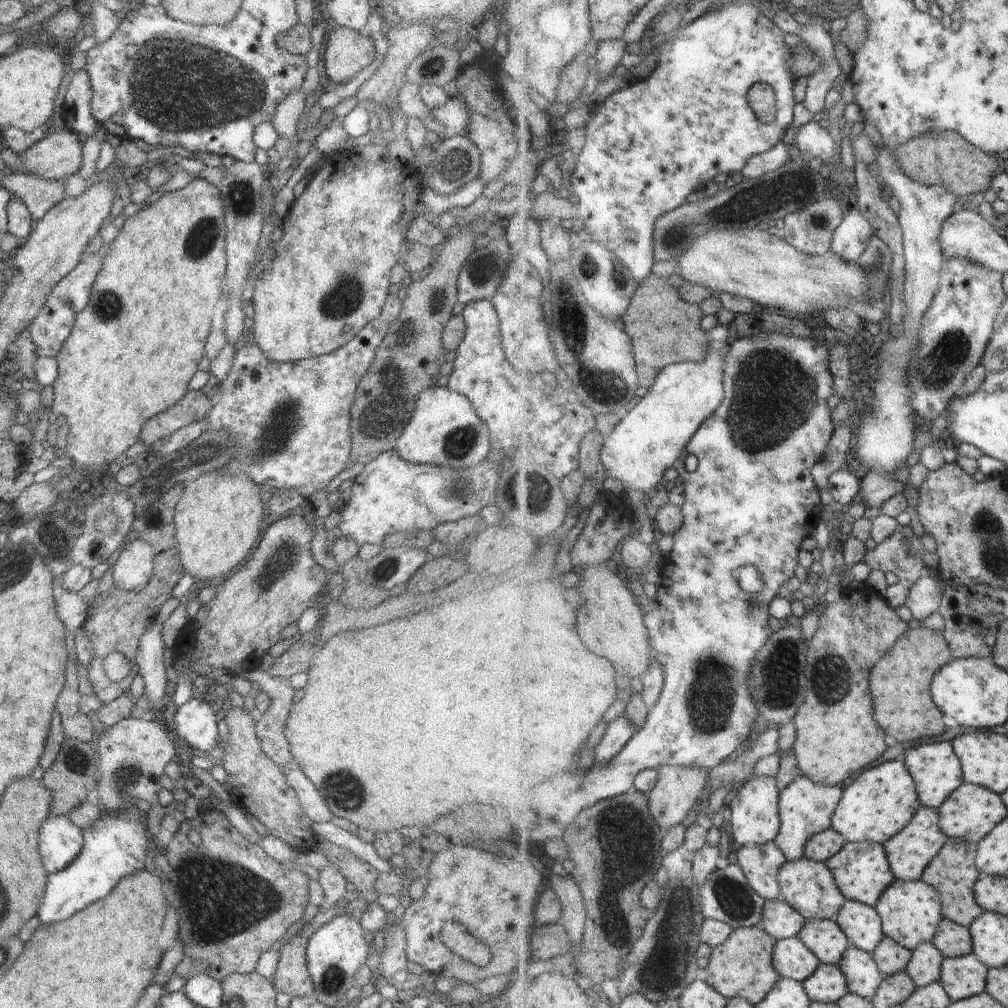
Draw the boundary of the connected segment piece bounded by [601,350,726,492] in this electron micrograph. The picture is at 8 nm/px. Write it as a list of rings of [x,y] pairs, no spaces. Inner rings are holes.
[[[712,350],[708,362],[672,364],[660,374],[656,388],[608,435],[601,457],[608,476],[621,480],[624,491],[659,488],[670,468],[679,462],[694,435],[724,402],[724,356]]]

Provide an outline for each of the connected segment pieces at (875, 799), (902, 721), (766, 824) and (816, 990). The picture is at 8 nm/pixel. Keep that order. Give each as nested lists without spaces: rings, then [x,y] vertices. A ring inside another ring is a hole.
[[[904,761],[884,762],[874,768],[845,789],[843,802],[836,809],[833,828],[847,837],[848,843],[870,841],[884,845],[903,831],[923,806],[916,779]]]
[[[931,628],[909,629],[896,643],[892,652],[880,660],[876,672],[872,672],[872,692],[876,696],[876,720],[892,736],[900,736],[900,742],[938,738],[946,732],[944,712],[932,698],[934,676],[954,660],[954,653],[945,633]]]
[[[777,775],[756,776],[739,788],[739,793],[727,809],[727,826],[734,842],[734,848],[738,849],[748,845],[764,846],[777,840],[783,827],[781,792]]]
[[[823,963],[819,970],[803,983],[813,1002],[838,1003],[851,992],[843,969],[828,963]]]

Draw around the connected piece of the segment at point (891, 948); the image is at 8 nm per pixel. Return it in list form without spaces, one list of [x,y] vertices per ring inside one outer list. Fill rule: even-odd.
[[[886,935],[874,955],[880,970],[887,977],[906,971],[912,962],[914,951]]]

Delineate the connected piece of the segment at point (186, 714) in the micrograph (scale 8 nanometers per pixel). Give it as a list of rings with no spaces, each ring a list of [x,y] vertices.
[[[191,698],[176,711],[177,734],[190,744],[196,754],[210,754],[214,747],[220,746],[222,738],[217,727],[220,714],[214,712],[211,703]]]

